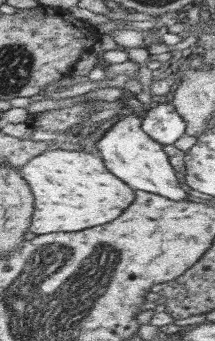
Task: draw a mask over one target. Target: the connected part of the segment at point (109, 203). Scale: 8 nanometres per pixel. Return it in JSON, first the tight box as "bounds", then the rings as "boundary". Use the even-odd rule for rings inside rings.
{"bounds":[24,149,134,236],"boundary":[[[48,149],[32,157],[24,174],[29,179],[34,201],[34,213],[28,231],[36,236],[77,232],[86,227],[108,223],[134,201],[134,190],[110,175],[102,158],[94,157],[83,150]]]}

